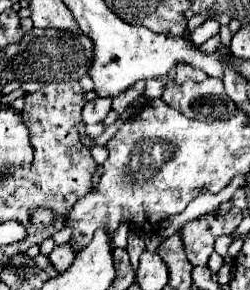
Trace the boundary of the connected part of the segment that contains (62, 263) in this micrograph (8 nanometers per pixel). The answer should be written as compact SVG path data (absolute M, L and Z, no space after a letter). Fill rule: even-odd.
M62 243L62 245L56 245L48 257L50 257L52 265L62 273L62 271L66 271L72 265L76 255L78 255L76 247L72 247L70 243Z

